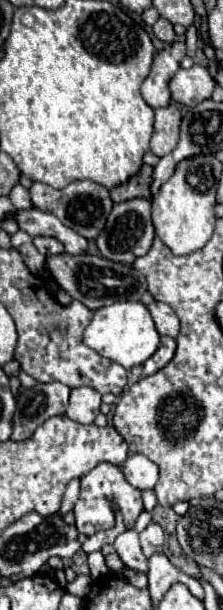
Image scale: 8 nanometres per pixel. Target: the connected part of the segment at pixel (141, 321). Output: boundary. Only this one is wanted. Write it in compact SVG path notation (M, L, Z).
M116 302L94 312L92 322L84 330L84 344L128 370L132 366L144 364L158 350L160 334L148 308L142 302Z

